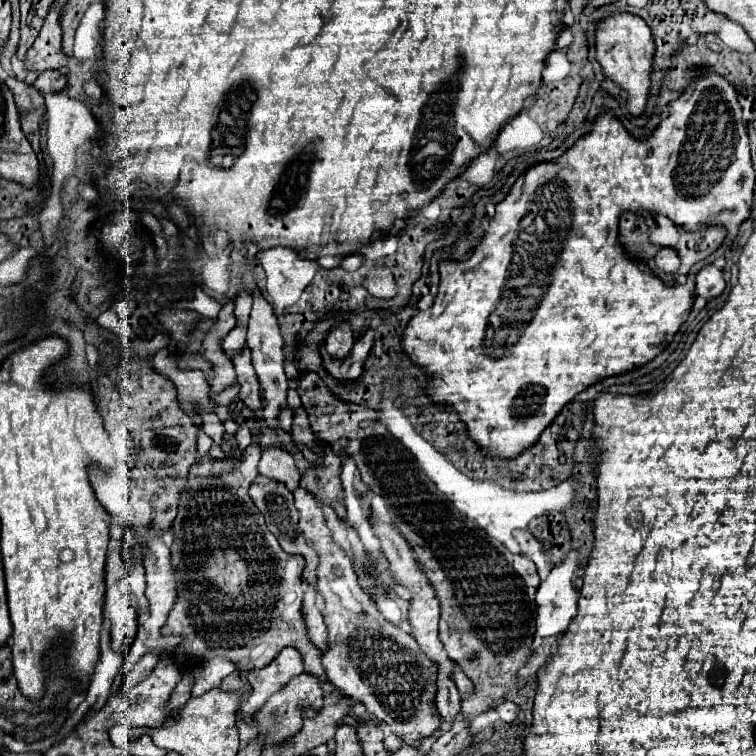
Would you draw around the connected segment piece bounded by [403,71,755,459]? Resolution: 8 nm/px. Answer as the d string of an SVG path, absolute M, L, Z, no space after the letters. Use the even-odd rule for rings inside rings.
M695 71L695 79L689 87L689 91L683 91L675 101L669 103L669 117L661 119L659 127L645 139L635 139L623 123L615 117L613 111L603 111L595 117L593 127L589 133L585 133L573 147L569 147L559 159L547 163L537 163L531 169L527 169L523 175L517 177L507 197L495 205L495 217L491 219L489 229L481 237L481 243L473 247L471 257L461 261L441 259L439 261L439 273L441 273L441 285L439 295L435 297L435 303L427 311L419 311L405 329L403 339L403 351L419 363L427 375L433 379L427 385L427 393L435 403L449 403L455 407L455 411L461 415L461 419L467 425L467 431L471 439L487 453L511 459L519 455L525 447L537 443L543 429L557 417L557 413L563 409L565 403L569 403L577 393L581 393L585 387L609 377L619 375L623 371L629 371L637 365L645 365L655 355L661 353L661 349L673 339L673 335L679 331L681 323L689 317L689 311L695 301L695 289L693 283L683 285L665 285L661 279L655 279L651 271L645 271L645 263L639 263L633 259L623 245L619 243L619 229L611 229L613 224L618 224L621 211L655 211L661 215L667 215L673 223L683 225L685 229L699 229L701 225L725 225L727 237L723 245L713 255L723 255L731 241L737 235L739 225L749 217L751 213L751 199L753 199L753 187L755 187L755 171L751 165L751 153L749 153L749 137L745 123L741 119L741 105L737 101L737 91L723 79L721 75L715 75L715 71Z

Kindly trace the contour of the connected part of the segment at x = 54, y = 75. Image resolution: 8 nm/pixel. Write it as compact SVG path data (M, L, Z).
M43 71L39 73L33 87L41 93L59 93L67 87L67 79L63 79L61 71Z

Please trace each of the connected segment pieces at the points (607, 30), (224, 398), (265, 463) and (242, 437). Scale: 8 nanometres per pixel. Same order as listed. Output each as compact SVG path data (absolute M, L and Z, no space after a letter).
M615 13L607 15L601 21L597 21L595 31L595 43L597 43L597 61L603 67L603 73L611 77L615 83L621 85L621 89L627 91L627 109L633 115L641 115L647 95L649 95L649 71L651 71L651 57L655 53L655 43L651 29L647 23L633 13Z
M235 381L235 387L227 387L215 397L215 401L219 405L228 406L235 399L237 393L239 393L239 383Z
M275 445L263 449L261 461L259 461L259 473L267 477L271 475L271 479L285 483L291 491L299 485L299 479L301 479L301 473L295 467L293 455Z
M243 421L243 423L239 425L239 429L237 429L237 433L235 433L235 441L237 441L237 445L239 445L241 451L251 443L251 429L247 427L247 421Z

